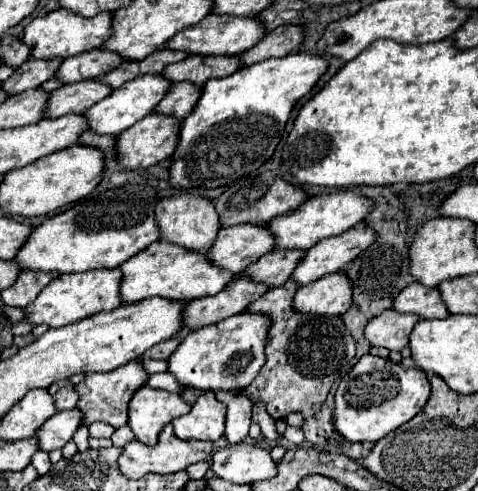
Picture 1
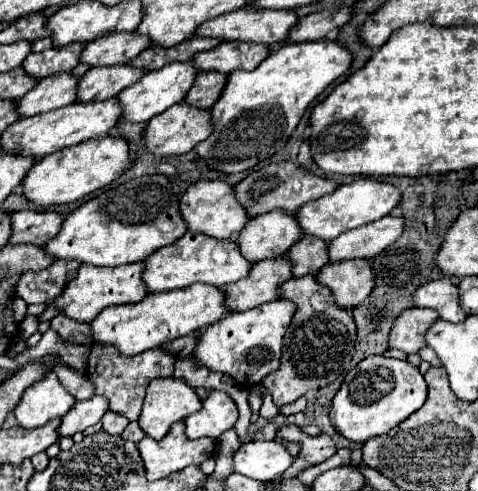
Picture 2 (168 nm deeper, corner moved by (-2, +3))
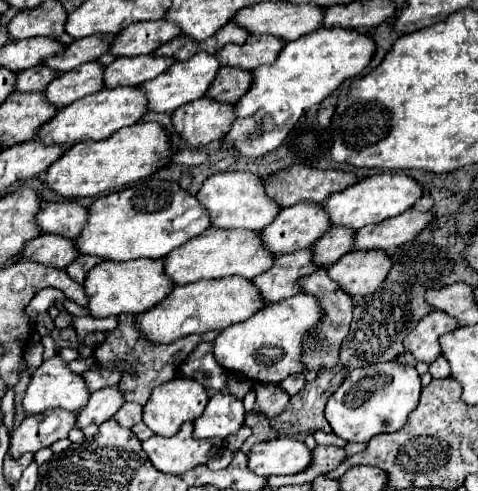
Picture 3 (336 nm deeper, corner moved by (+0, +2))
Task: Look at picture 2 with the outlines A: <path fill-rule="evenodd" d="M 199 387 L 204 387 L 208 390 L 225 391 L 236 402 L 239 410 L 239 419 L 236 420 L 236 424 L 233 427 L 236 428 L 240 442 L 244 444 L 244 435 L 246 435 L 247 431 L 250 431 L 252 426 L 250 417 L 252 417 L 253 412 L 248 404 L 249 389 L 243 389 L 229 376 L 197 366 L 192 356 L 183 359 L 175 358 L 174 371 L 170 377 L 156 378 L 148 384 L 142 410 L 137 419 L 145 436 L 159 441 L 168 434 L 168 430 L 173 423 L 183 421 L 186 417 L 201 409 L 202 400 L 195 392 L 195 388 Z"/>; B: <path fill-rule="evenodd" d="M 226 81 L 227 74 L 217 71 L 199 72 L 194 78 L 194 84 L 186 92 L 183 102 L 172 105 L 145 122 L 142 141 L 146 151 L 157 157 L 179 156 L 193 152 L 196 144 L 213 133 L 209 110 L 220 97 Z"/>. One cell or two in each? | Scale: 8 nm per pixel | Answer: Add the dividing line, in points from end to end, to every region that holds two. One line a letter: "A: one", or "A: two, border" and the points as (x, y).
A: two, border (171, 375), (173, 378), (180, 378), (194, 388)
B: two, border (182, 102), (195, 106), (208, 110)

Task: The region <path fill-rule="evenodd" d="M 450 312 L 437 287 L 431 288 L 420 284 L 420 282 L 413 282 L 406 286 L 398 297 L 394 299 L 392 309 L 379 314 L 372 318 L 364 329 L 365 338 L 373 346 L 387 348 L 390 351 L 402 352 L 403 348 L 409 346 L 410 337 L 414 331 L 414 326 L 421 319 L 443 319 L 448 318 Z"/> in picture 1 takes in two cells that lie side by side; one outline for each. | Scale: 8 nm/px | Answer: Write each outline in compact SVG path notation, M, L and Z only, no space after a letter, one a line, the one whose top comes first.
M413 282L406 286L398 297L394 299L392 309L403 313L412 313L420 319L443 319L450 316L450 312L437 287L431 288Z
M387 310L368 322L364 329L365 338L372 347L402 352L403 348L409 346L414 326L419 320L417 314Z

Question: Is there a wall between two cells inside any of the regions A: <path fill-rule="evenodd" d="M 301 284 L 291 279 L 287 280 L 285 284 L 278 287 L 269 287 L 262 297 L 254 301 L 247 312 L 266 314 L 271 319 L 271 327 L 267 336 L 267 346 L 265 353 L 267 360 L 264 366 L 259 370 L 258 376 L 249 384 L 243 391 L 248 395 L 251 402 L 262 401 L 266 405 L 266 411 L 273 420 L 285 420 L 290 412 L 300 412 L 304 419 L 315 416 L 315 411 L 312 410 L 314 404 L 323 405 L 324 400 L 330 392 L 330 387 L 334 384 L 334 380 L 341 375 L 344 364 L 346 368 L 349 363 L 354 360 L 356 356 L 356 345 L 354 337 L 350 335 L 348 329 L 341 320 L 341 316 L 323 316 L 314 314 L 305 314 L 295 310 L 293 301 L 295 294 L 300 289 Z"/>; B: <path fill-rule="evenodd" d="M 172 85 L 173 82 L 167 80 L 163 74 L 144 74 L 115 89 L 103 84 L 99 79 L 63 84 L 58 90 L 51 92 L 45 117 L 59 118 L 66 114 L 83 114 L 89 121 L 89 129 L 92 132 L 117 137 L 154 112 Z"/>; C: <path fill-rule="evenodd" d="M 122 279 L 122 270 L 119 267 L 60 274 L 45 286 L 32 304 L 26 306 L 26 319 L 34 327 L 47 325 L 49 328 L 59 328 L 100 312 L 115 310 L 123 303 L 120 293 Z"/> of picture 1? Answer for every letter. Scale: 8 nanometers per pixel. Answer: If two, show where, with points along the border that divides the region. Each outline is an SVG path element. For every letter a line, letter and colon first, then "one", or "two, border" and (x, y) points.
A: one
B: two, border (113, 89), (102, 99), (94, 103), (84, 114)
C: one

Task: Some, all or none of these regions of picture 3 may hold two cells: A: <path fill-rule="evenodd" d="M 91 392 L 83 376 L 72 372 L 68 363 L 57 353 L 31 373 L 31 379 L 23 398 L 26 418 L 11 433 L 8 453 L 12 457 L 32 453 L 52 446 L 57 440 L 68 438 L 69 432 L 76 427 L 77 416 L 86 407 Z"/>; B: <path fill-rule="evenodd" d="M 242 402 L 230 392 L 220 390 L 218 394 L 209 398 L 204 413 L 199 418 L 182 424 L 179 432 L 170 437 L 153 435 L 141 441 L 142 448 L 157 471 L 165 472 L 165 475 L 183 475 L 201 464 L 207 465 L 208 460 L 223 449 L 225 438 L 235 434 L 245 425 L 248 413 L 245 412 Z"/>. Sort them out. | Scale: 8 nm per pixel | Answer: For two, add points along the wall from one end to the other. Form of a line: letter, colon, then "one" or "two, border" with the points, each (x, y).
A: two, border (79, 412), (72, 412), (63, 408), (50, 408), (39, 413), (27, 415)
B: two, border (193, 422), (192, 434), (195, 437), (207, 438), (217, 436), (223, 440)

